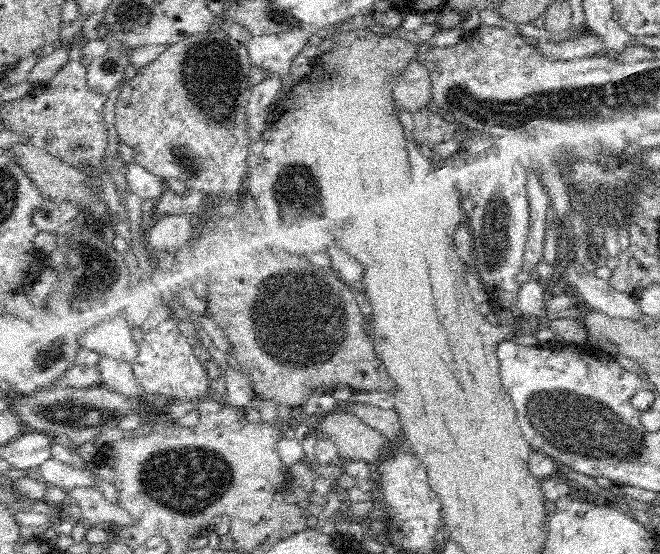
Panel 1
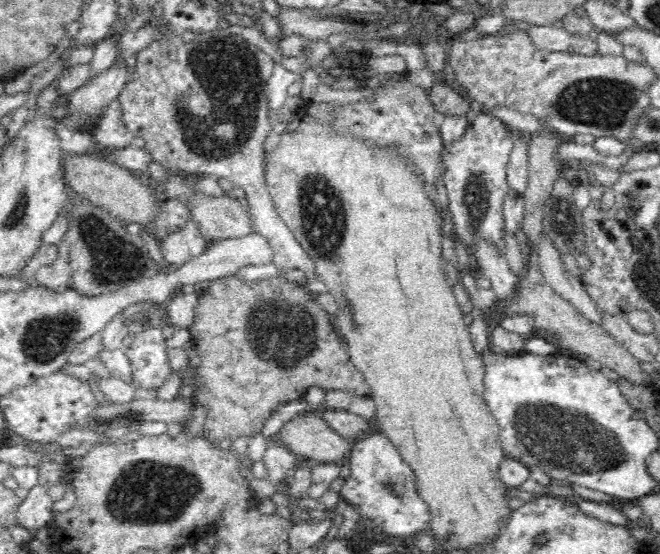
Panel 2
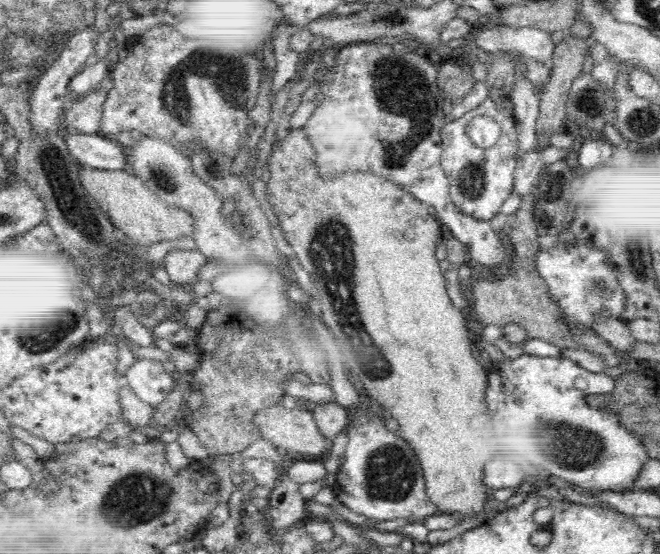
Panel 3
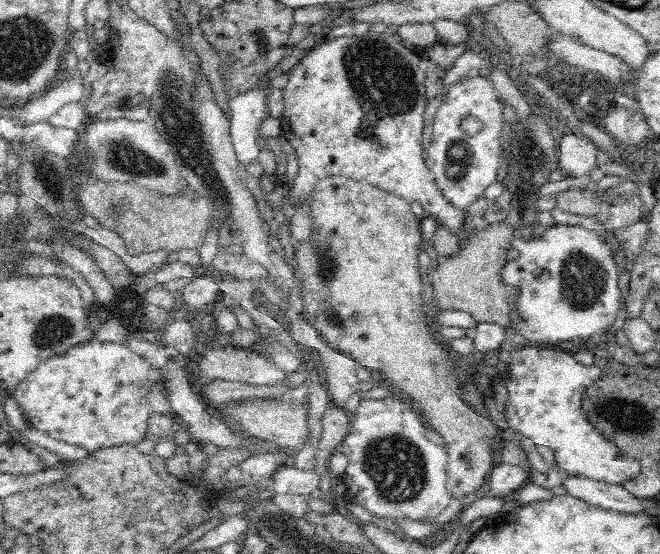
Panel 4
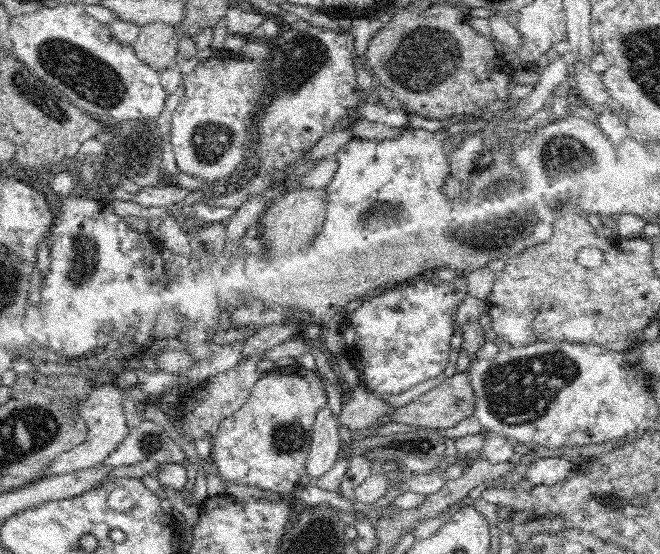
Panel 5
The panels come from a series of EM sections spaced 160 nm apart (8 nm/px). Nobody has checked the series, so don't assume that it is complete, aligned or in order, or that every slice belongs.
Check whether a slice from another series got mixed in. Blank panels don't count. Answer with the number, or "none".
none

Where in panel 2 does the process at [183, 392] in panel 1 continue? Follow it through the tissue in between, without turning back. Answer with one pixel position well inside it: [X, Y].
[150, 369]

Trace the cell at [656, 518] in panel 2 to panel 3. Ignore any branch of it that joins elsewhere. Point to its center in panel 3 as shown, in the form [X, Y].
[633, 504]

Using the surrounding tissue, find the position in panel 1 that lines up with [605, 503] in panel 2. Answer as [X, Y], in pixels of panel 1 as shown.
[624, 495]

